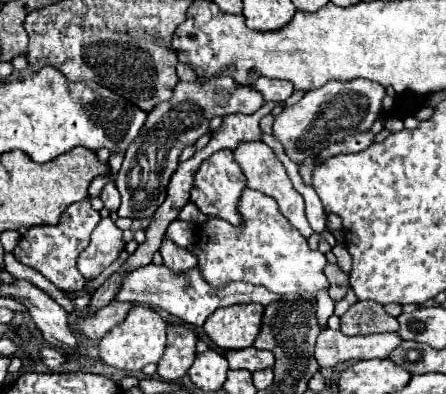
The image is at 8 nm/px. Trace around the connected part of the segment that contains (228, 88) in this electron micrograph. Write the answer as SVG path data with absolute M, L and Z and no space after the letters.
M202 78L196 82L180 80L176 90L168 102L160 102L150 114L132 142L132 146L124 154L124 162L120 174L116 178L116 188L122 194L122 204L118 208L118 216L128 218L146 218L156 212L156 208L166 198L166 186L174 170L178 168L178 156L186 146L192 146L200 136L210 132L210 120L216 116L228 114L254 114L264 104L262 96L248 88L236 86L232 78Z

